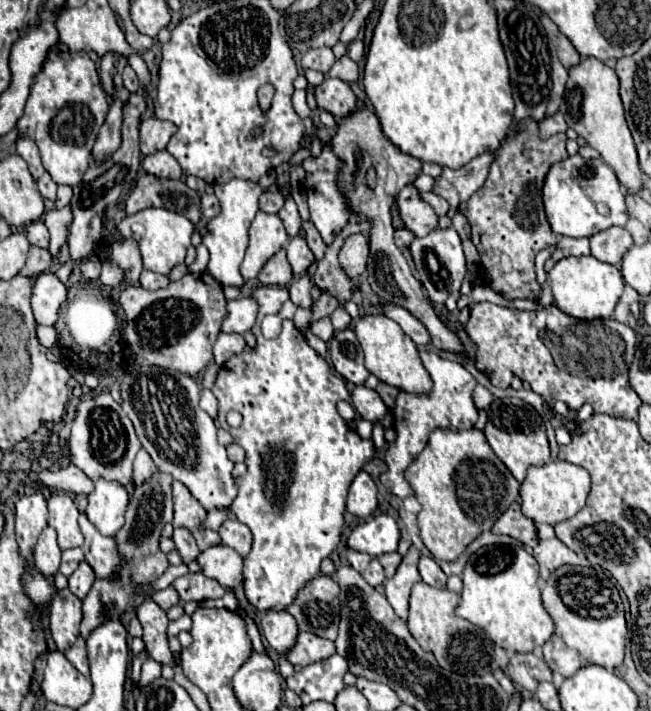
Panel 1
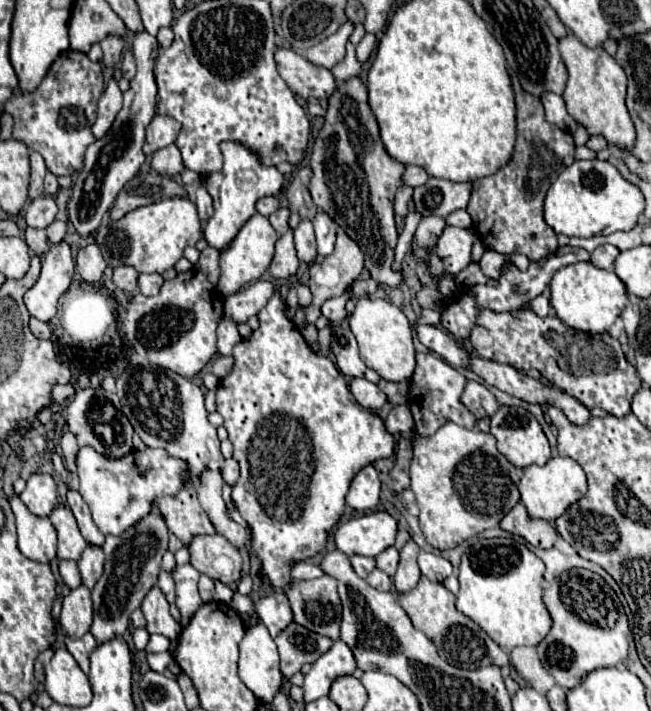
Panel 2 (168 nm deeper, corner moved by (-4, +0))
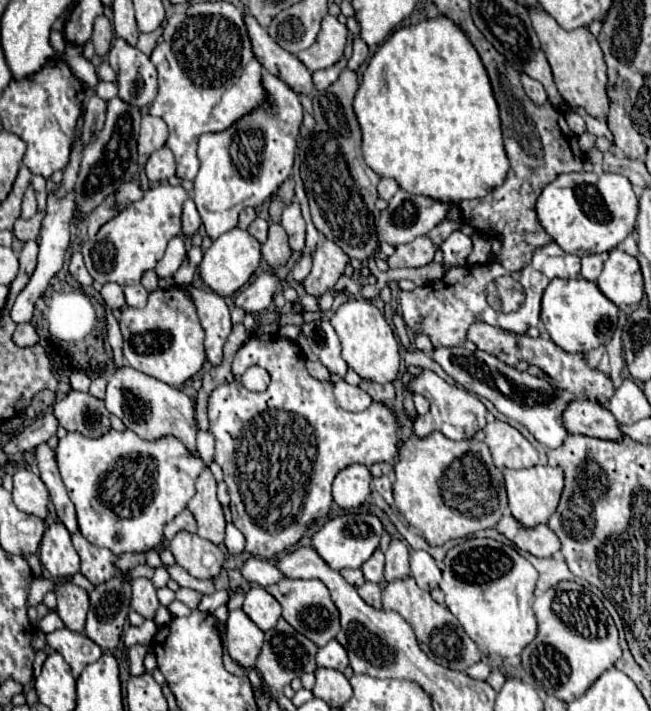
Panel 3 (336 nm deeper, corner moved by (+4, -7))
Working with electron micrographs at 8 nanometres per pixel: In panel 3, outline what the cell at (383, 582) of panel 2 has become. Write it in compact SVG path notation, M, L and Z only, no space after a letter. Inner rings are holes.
M366 581L366 583L358 589L358 595L360 595L368 605L372 605L374 609L382 609L382 589L380 589L380 585Z

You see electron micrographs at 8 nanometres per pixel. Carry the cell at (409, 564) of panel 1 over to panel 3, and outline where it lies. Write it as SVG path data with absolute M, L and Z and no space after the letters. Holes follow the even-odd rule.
M392 539L390 541L390 547L386 551L386 569L384 569L386 581L410 577L408 555L410 555L410 551L408 551L404 541L400 541L400 539Z

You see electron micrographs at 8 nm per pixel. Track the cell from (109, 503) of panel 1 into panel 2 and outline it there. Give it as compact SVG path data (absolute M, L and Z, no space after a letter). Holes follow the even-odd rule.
M80 448L78 452L78 476L80 496L88 504L92 518L102 534L120 536L126 528L136 524L150 512L152 500L164 494L176 494L184 482L186 462L170 458L164 450L146 448L146 452L130 452L122 460L108 460L96 454L92 448Z

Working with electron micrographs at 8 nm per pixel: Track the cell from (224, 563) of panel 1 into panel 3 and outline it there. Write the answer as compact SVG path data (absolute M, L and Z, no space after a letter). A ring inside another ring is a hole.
M176 533L176 537L170 541L170 551L176 563L198 579L218 577L224 565L224 553L212 541L206 541L196 533Z

